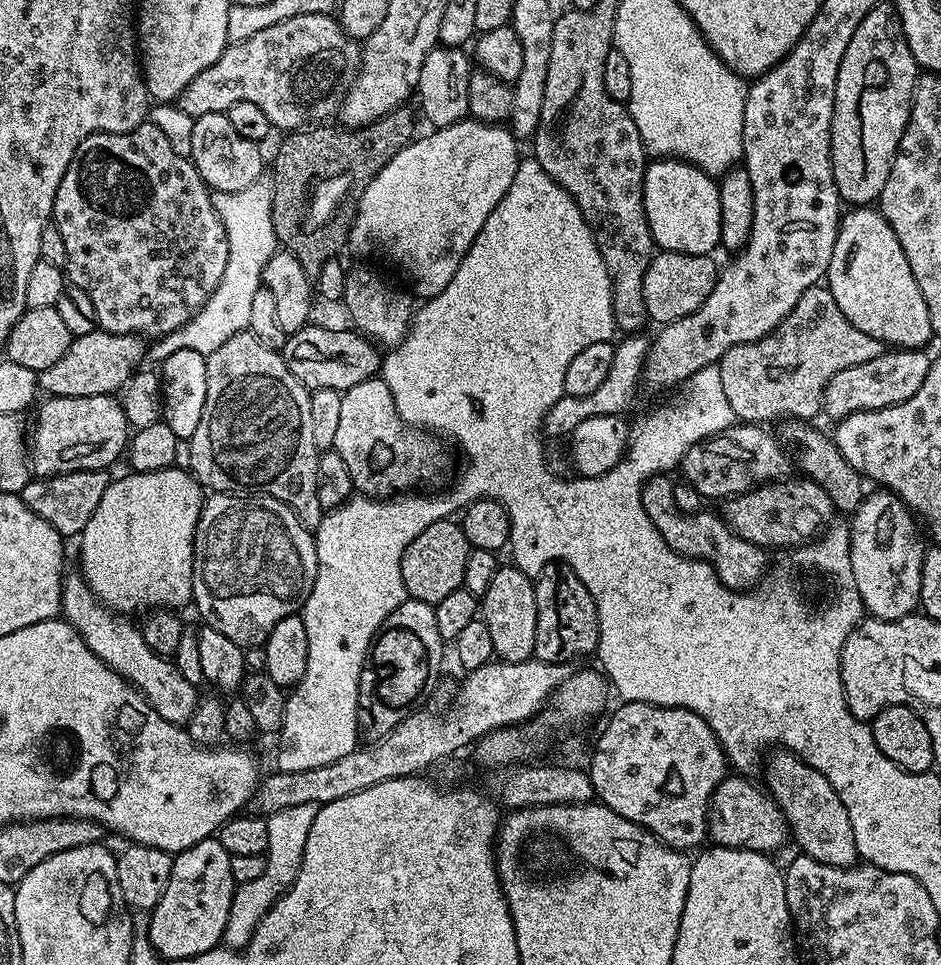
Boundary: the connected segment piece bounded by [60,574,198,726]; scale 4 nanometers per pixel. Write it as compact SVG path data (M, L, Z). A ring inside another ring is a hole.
M68 574L64 578L60 603L63 619L75 628L77 634L86 642L86 646L90 646L92 653L102 662L109 664L119 676L130 681L143 694L145 702L155 712L162 714L162 718L166 718L166 722L187 725L188 719L196 709L197 685L186 682L186 678L178 674L175 663L169 657L154 654L154 650L146 646L139 627L128 621L131 619L104 607L100 599L90 590L83 575L75 575Z

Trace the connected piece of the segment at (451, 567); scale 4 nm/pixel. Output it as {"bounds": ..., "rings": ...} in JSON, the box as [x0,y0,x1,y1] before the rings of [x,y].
{"bounds":[400,519,469,606],"rings":[[[455,519],[439,520],[434,522],[434,526],[426,526],[426,530],[422,530],[422,534],[418,534],[402,554],[400,583],[405,593],[411,599],[433,606],[442,602],[446,594],[454,594],[454,590],[463,585],[469,551],[466,534]]]}

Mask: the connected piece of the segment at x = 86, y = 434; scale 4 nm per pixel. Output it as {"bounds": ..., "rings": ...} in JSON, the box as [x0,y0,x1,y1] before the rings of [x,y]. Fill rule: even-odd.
{"bounds":[30,395,130,477],"rings":[[[115,395],[53,396],[35,409],[36,425],[30,428],[30,468],[37,477],[70,474],[78,470],[111,469],[116,459],[125,455],[130,439],[124,405]]]}

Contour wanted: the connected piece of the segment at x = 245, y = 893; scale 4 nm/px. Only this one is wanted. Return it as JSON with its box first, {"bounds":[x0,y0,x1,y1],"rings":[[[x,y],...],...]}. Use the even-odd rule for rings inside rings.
{"bounds":[223,804,317,949],"rings":[[[303,804],[287,808],[284,812],[274,812],[267,817],[268,850],[264,856],[266,870],[262,870],[262,878],[254,878],[254,882],[239,885],[232,896],[230,916],[226,922],[223,943],[229,948],[242,949],[248,945],[258,922],[278,902],[280,897],[298,878],[298,870],[302,866],[302,854],[306,850],[306,834],[316,817],[317,805]]]}

